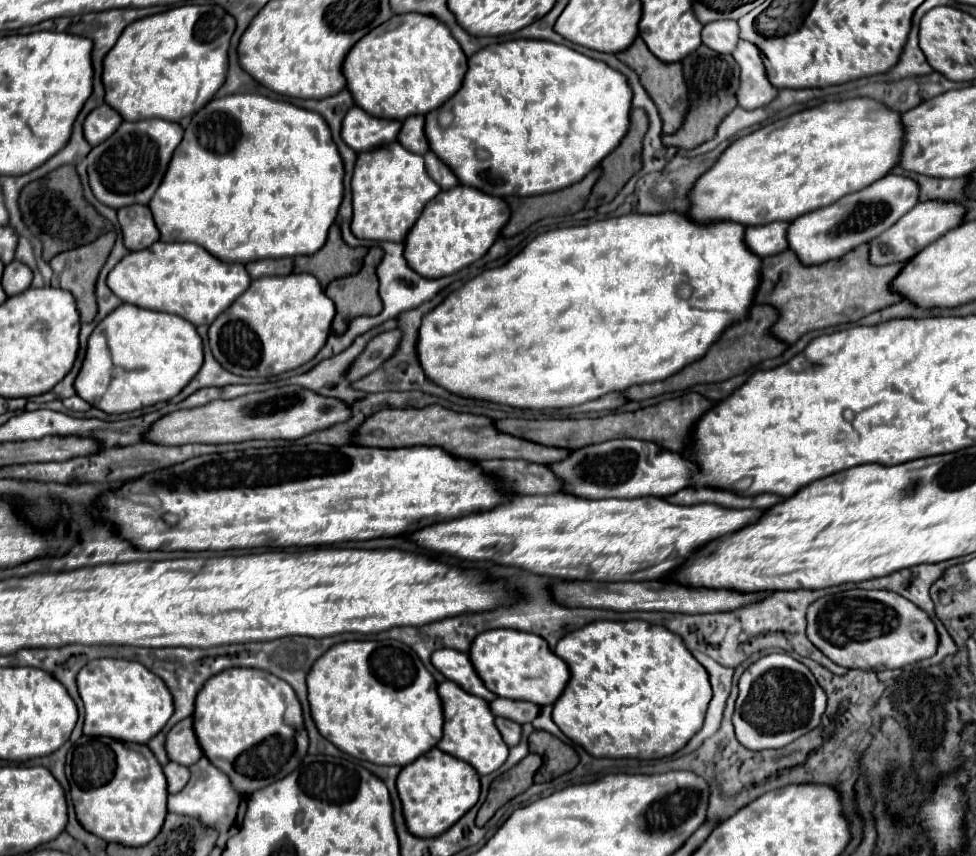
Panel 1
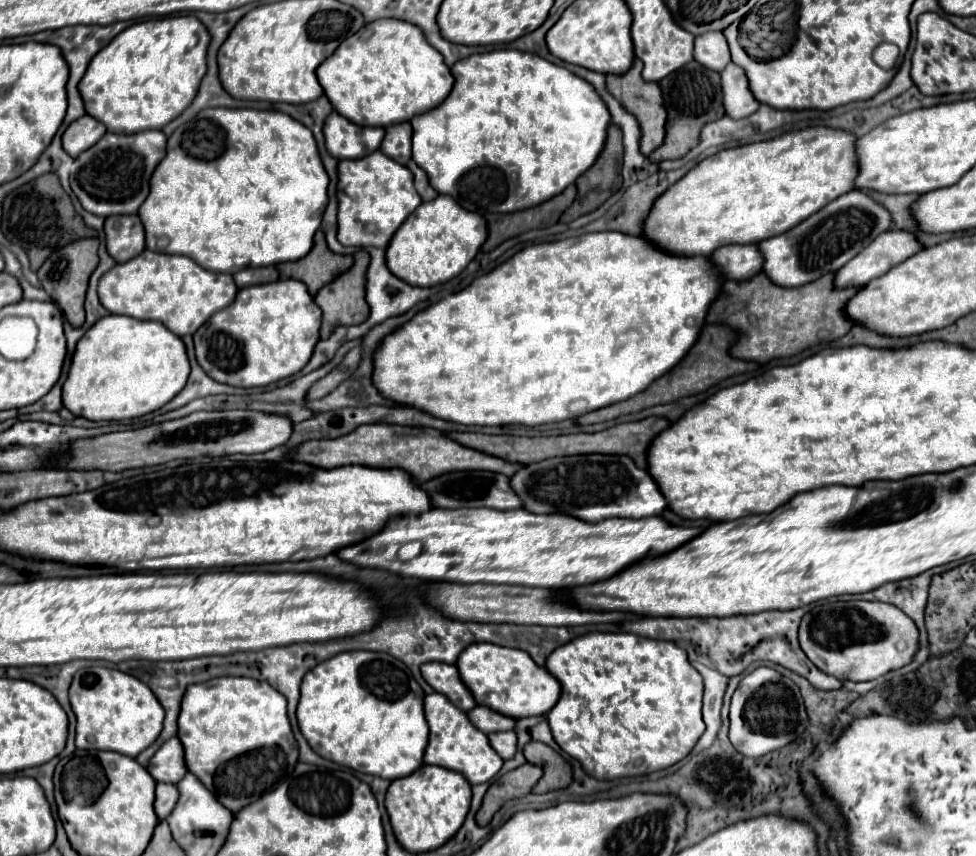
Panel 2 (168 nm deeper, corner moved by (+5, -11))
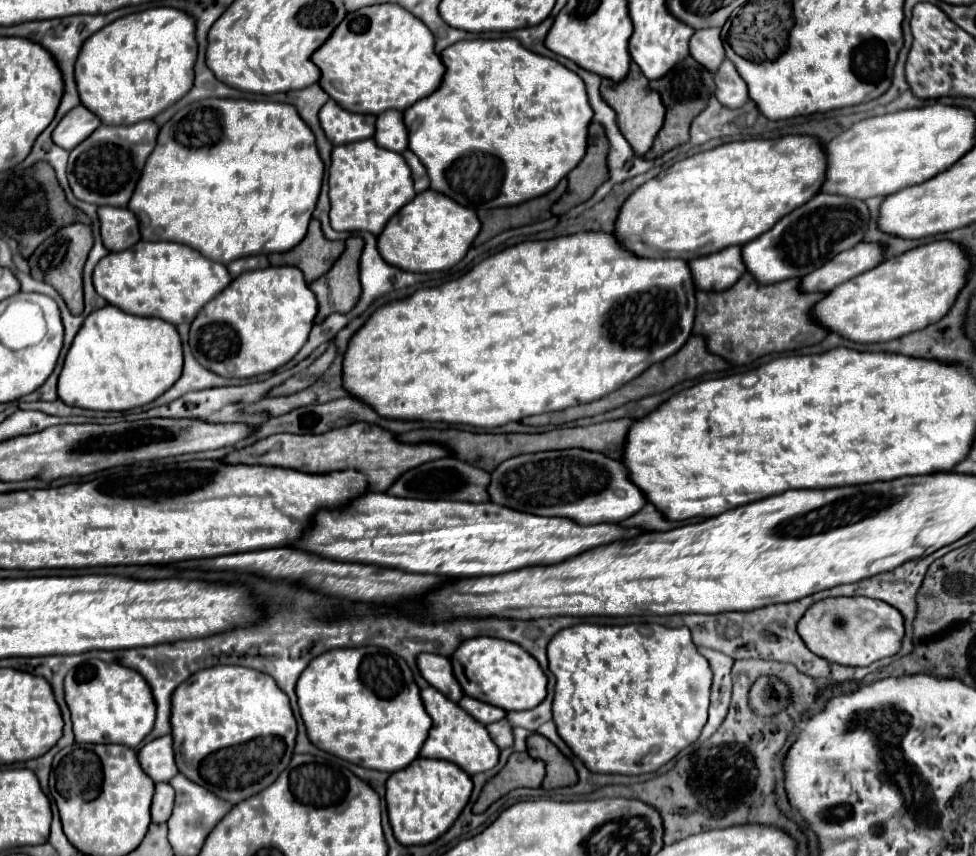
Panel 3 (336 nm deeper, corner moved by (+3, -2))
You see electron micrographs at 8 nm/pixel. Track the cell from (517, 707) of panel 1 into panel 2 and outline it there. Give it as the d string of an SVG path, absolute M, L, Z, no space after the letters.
M474 707L468 711L468 719L474 727L478 727L482 733L494 733L494 731L510 731L516 725L516 719L500 715L488 707Z

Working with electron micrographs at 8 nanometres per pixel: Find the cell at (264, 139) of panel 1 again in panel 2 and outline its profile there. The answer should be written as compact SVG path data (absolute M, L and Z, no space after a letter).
M216 107L216 109L204 109L200 111L192 121L180 125L168 139L166 145L166 157L158 163L154 169L154 175L150 179L150 193L142 207L138 209L138 217L142 219L144 233L146 233L146 249L156 253L180 253L194 259L198 265L202 265L208 271L218 273L236 273L244 267L262 267L262 265L274 265L282 261L296 261L302 259L312 249L312 237L316 229L320 227L322 213L328 205L328 175L324 171L324 165L320 161L314 135L310 135L308 127L298 123L286 113L278 111L260 111L260 109L228 109L228 107Z

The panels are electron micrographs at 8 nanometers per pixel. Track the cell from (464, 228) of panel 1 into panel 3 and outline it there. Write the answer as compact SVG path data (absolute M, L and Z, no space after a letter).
M426 190L412 202L408 202L408 206L400 210L400 214L394 214L390 218L388 226L378 236L378 246L382 258L402 270L444 272L456 266L466 256L478 232L480 220L476 216L476 210L452 202L452 198L436 190Z

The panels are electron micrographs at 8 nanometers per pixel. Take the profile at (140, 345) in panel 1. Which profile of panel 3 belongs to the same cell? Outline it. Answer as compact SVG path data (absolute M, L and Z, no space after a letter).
M108 304L92 312L78 330L58 378L58 398L68 406L88 410L130 410L164 394L176 382L176 378L180 378L182 362L182 342L174 324L160 318L134 316Z

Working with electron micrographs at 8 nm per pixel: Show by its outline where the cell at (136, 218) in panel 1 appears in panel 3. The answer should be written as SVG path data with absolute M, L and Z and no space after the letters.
M100 206L98 216L102 224L102 242L110 252L128 250L140 240L138 218L128 208Z

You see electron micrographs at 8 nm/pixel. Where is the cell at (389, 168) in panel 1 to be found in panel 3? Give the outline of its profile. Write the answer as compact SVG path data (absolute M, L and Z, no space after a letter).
M372 138L368 142L356 142L356 146L336 146L332 150L328 184L332 204L330 222L338 232L366 230L378 236L400 206L416 196L406 160L396 152L380 148Z

